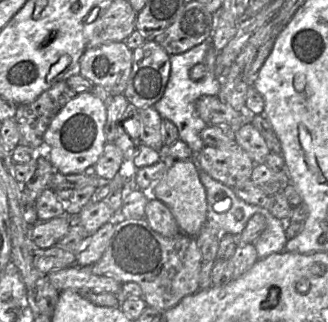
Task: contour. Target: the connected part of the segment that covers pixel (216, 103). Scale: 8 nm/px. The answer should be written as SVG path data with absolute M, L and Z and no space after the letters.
M205 95L196 101L196 111L207 125L226 124L235 131L251 123L254 113L250 110L235 110L222 102L218 96Z

